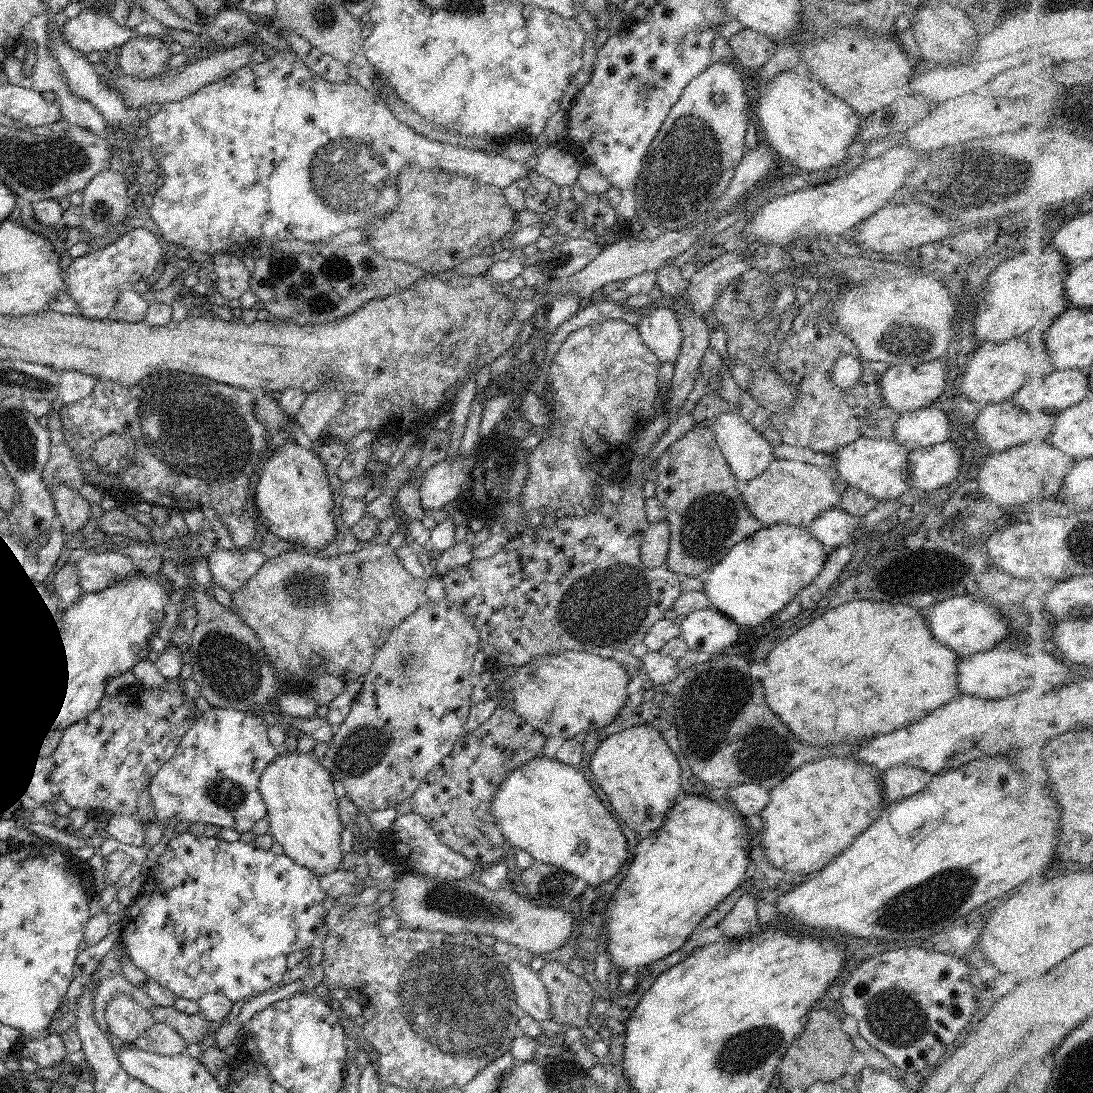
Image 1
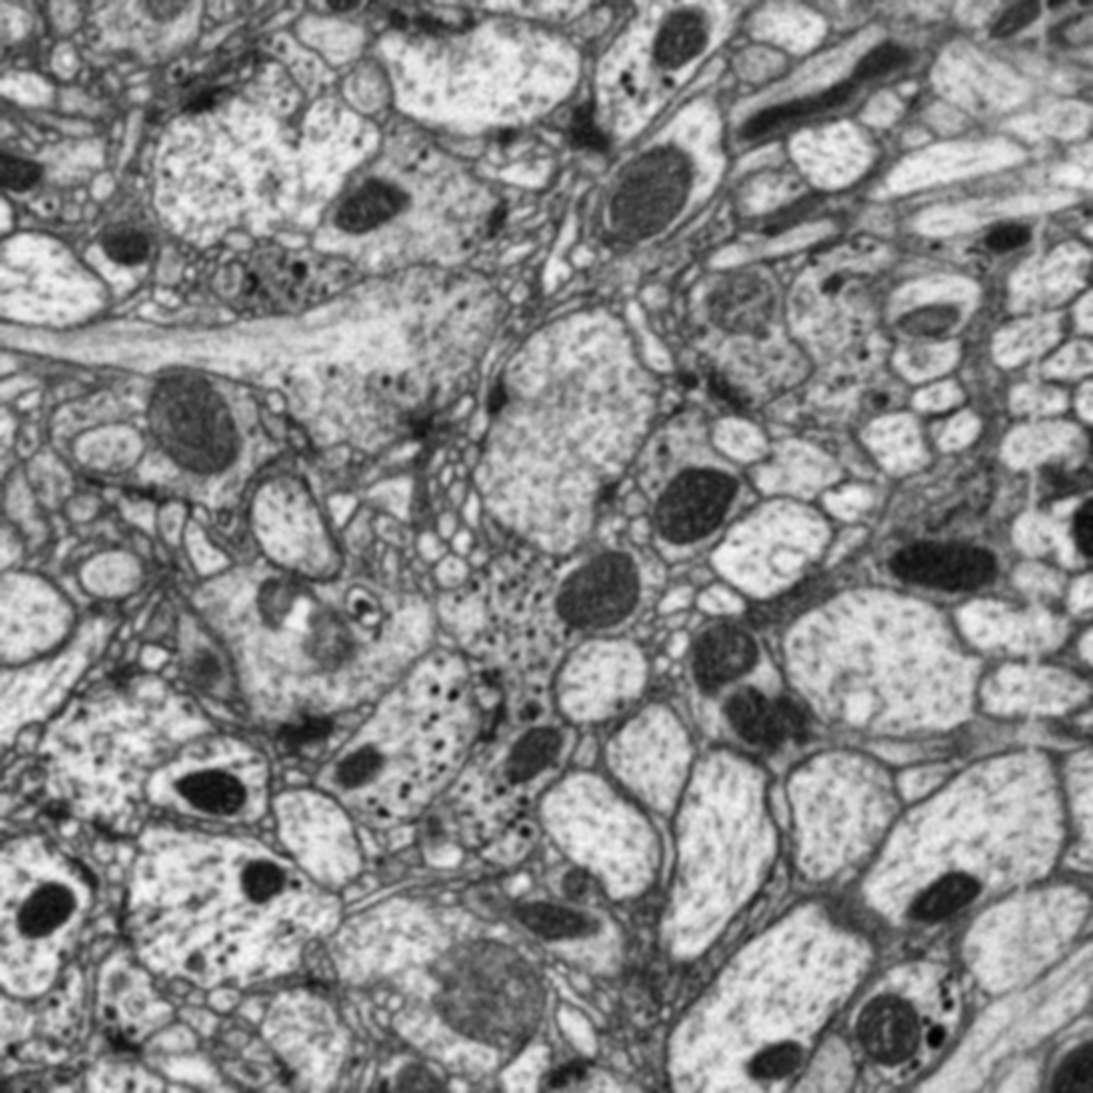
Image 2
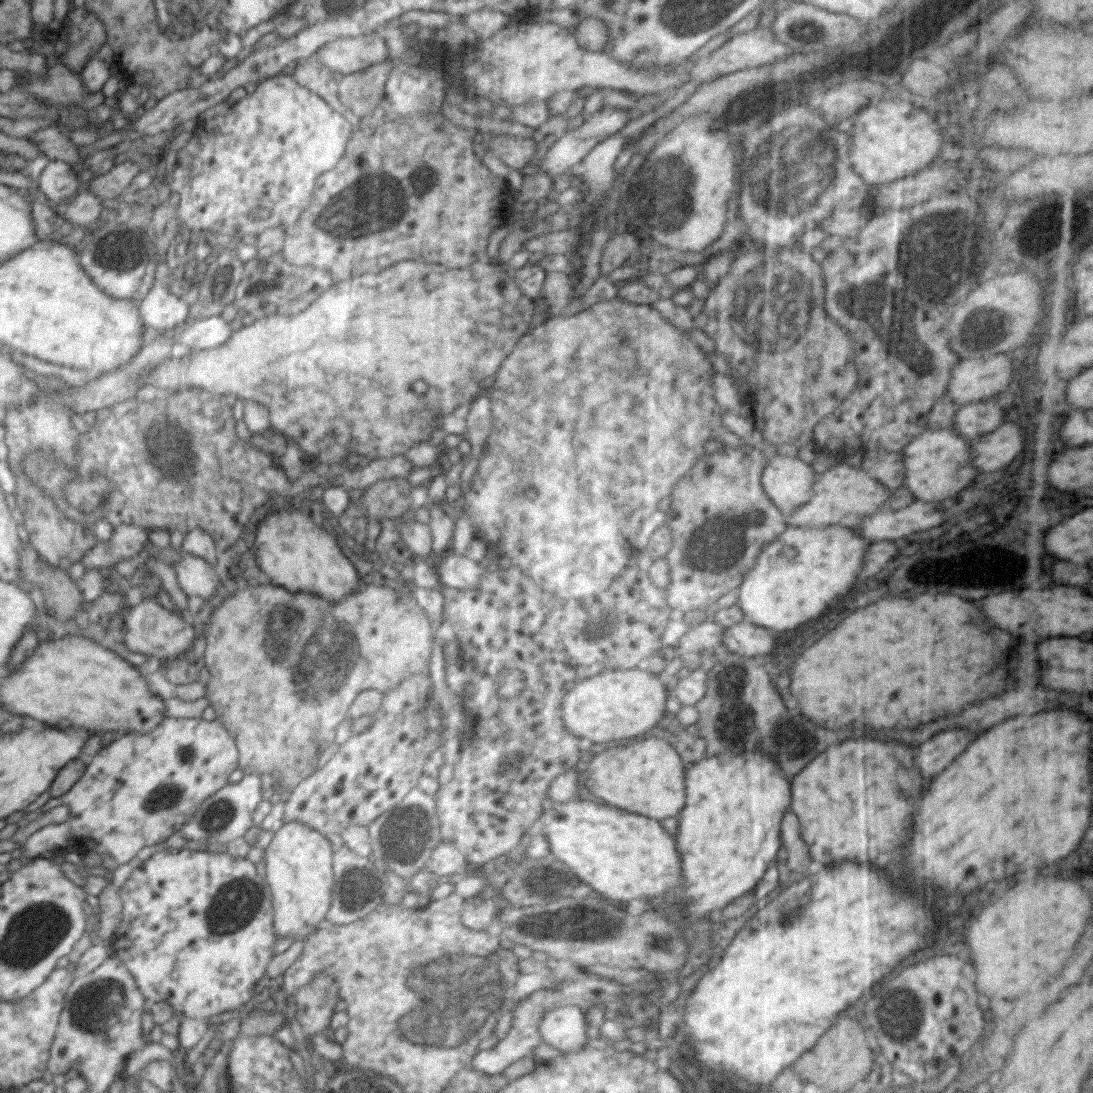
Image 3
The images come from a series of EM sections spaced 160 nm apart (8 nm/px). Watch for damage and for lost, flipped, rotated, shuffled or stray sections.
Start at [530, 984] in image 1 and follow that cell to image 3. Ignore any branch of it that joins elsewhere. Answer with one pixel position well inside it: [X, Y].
[563, 1027]

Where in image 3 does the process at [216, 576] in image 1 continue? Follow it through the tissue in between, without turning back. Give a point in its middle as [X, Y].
[193, 576]

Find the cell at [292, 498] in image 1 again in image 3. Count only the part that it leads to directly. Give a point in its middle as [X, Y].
[292, 550]

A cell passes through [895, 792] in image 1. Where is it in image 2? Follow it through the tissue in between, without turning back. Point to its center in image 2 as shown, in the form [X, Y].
[913, 784]

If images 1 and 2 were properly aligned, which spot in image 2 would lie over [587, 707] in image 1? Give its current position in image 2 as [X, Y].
[596, 690]

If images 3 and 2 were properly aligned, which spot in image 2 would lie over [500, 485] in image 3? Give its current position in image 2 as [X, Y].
[490, 486]

